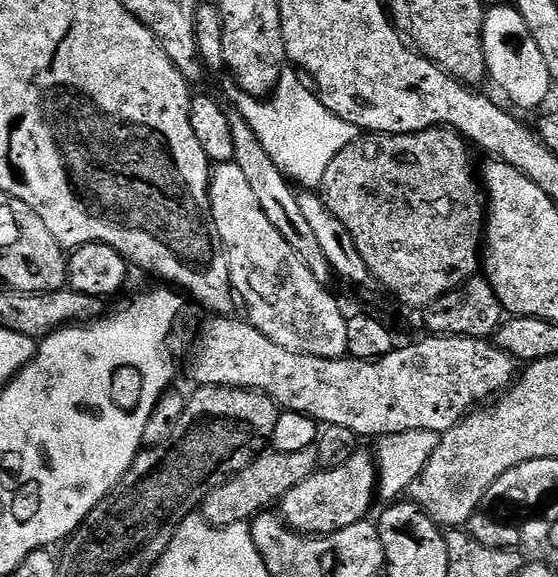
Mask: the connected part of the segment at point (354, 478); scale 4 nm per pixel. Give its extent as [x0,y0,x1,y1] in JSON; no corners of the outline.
[281,449,377,535]

